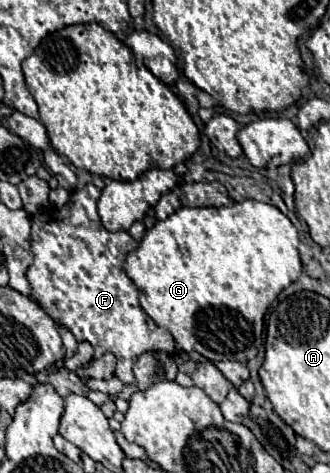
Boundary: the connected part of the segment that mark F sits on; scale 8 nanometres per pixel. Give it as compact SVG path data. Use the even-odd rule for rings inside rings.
M88 183L82 189L76 189L70 195L70 201L56 211L58 215L36 215L32 219L32 233L30 233L30 245L34 261L26 271L28 283L32 287L30 297L58 323L72 331L76 341L88 341L94 347L94 359L102 357L104 353L114 353L118 359L116 373L118 379L126 385L134 385L134 373L132 367L136 359L146 351L162 351L166 355L174 355L174 337L160 329L148 315L142 311L138 303L138 291L134 283L124 273L124 259L128 251L134 251L138 247L138 241L128 231L116 231L110 233L102 227L100 215L96 211L100 199L100 189L96 189L92 183Z

